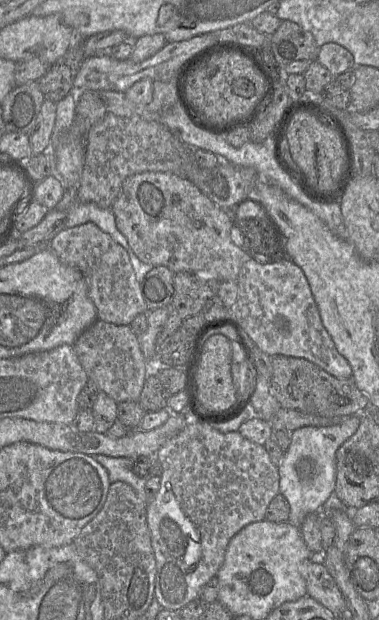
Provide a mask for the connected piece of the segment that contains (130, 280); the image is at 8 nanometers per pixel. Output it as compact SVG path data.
M88 222L63 229L50 241L50 248L62 263L82 273L99 320L129 325L138 314L148 313L128 252L96 224Z

